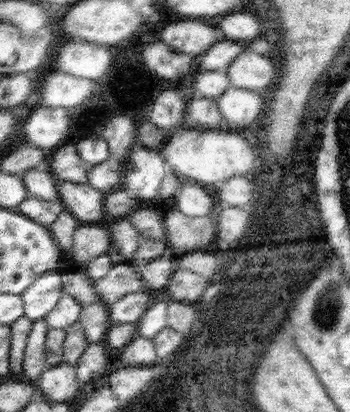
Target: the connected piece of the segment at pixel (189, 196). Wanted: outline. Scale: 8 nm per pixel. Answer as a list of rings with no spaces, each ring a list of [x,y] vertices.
[[[184,182],[175,194],[176,209],[188,217],[214,216],[214,203],[210,194],[194,187],[193,182]]]

